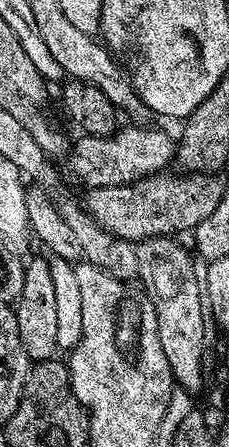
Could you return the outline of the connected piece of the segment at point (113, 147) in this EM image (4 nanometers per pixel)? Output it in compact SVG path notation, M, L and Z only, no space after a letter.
M128 123L125 127L117 128L115 133L108 137L89 137L87 135L75 138L74 148L67 154L63 162L64 169L77 181L84 185L85 190L97 189L98 187L118 187L129 185L132 181L141 181L143 177L155 177L157 173L163 173L173 164L176 156L176 141L164 129L147 129L144 123Z

